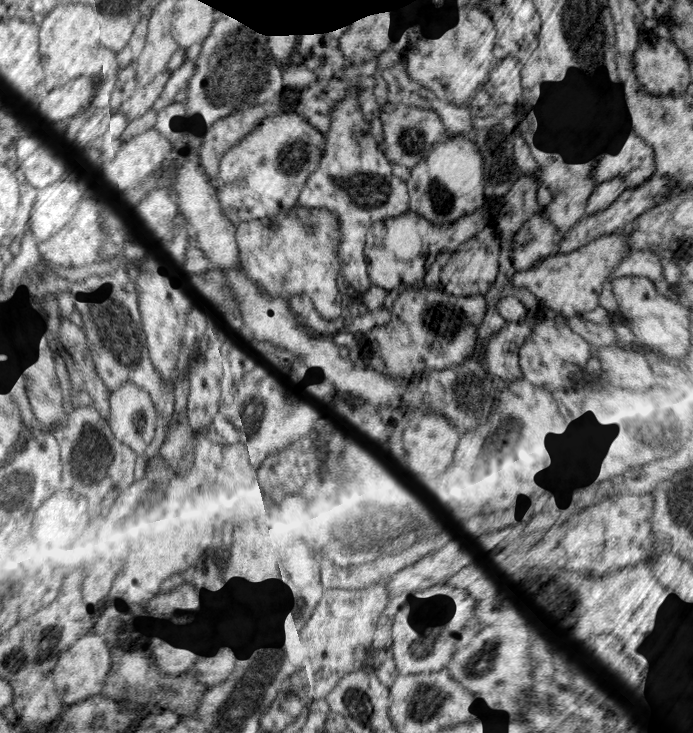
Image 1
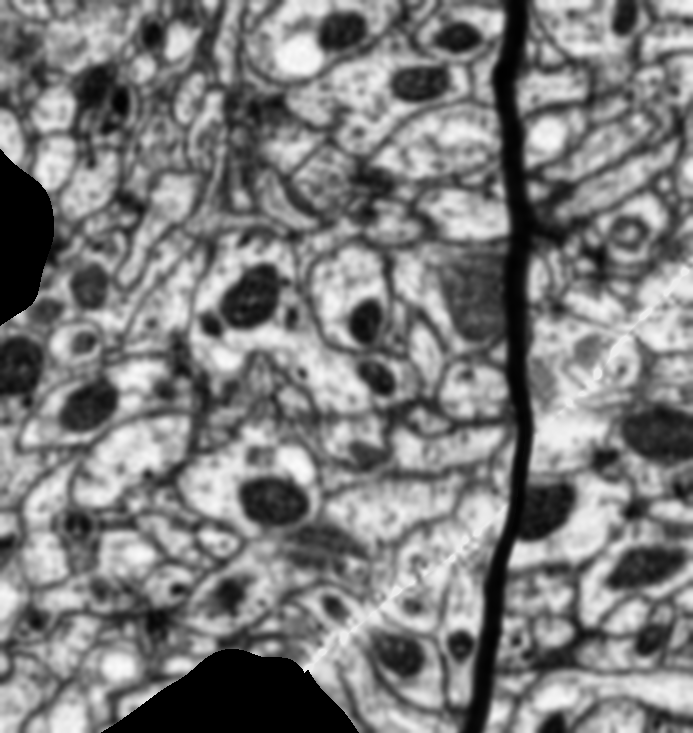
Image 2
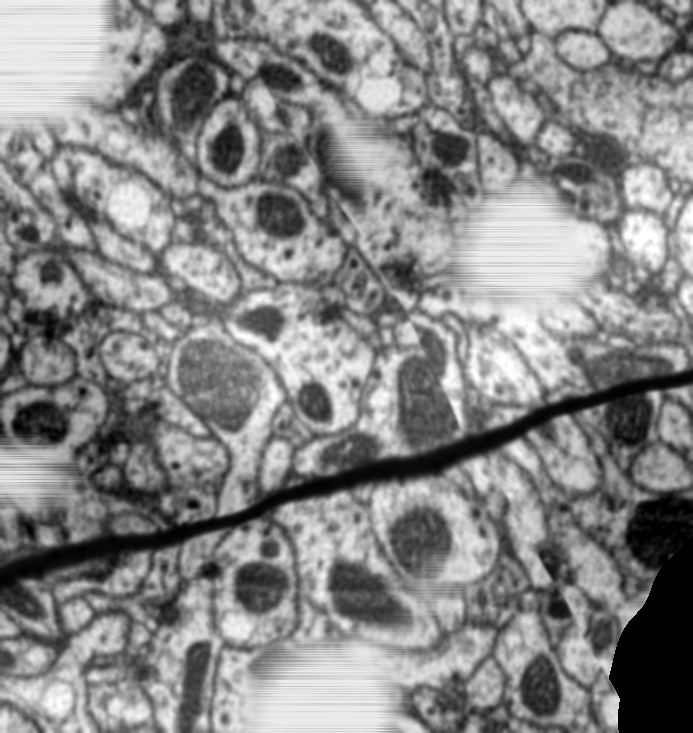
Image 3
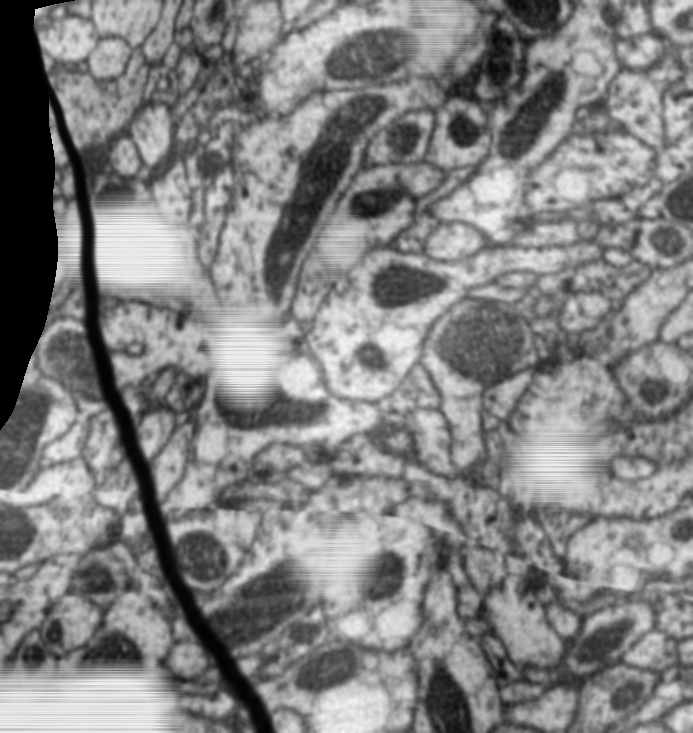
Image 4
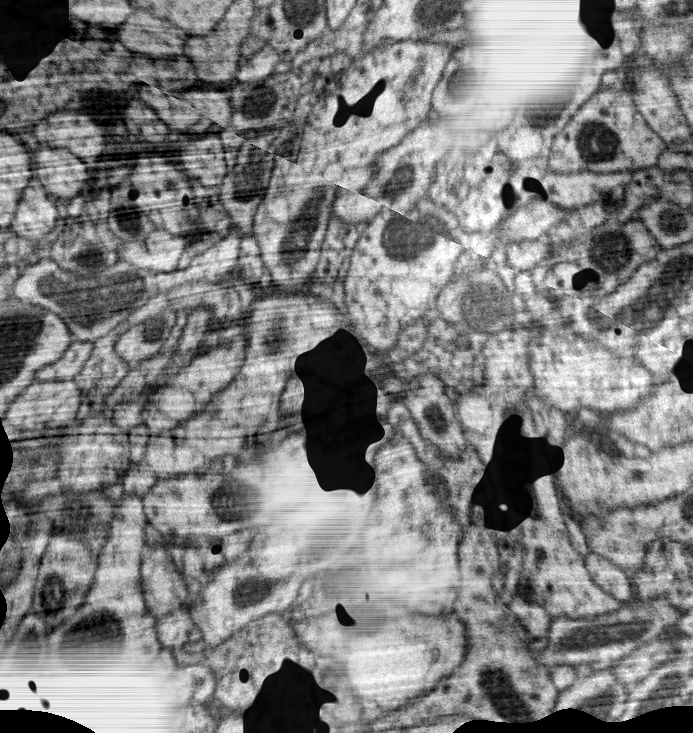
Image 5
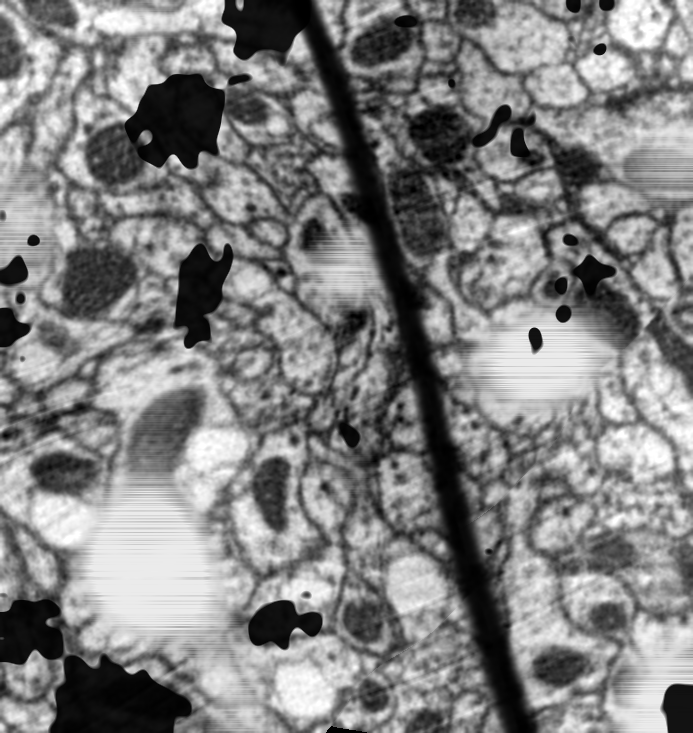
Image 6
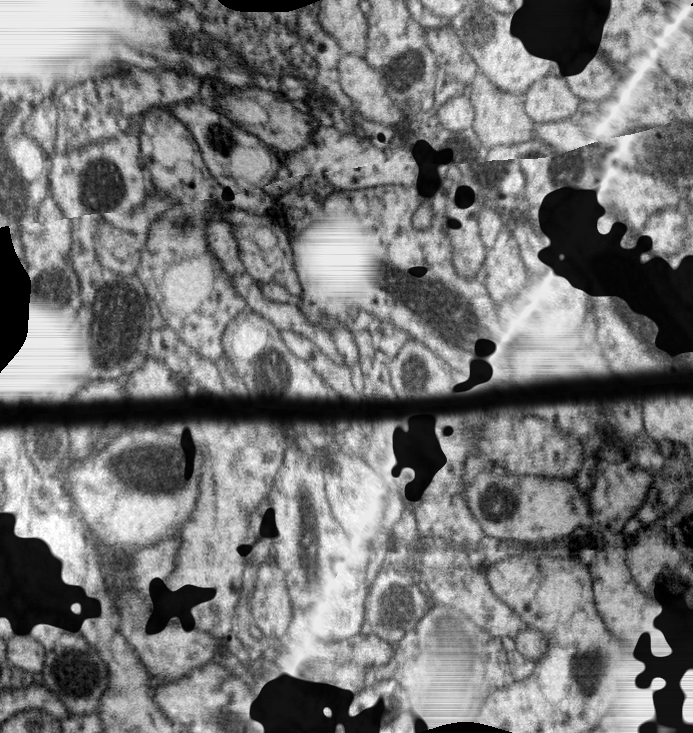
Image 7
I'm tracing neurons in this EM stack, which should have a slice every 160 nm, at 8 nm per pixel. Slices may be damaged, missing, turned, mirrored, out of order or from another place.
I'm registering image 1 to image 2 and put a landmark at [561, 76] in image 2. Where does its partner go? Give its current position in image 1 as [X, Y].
[540, 179]

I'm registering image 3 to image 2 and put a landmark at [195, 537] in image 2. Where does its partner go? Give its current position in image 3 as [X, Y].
[474, 615]

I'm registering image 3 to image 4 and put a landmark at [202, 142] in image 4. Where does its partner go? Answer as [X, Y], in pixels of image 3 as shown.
[456, 128]

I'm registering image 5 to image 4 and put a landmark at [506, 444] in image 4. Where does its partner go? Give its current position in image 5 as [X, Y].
[501, 401]

